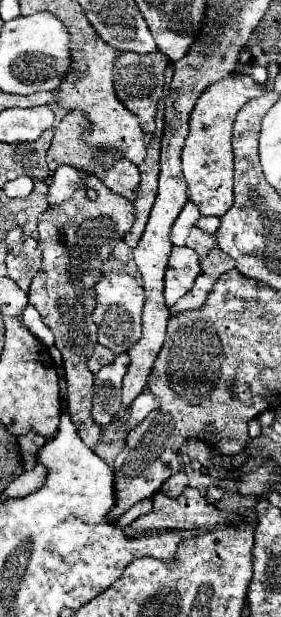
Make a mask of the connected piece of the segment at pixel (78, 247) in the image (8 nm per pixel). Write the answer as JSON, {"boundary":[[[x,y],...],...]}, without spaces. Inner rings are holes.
{"boundary":[[[94,173],[86,175],[82,185],[76,189],[76,193],[68,201],[54,205],[54,207],[48,207],[42,213],[42,217],[38,219],[38,233],[40,233],[38,245],[42,251],[42,265],[40,265],[40,271],[36,273],[36,277],[32,279],[28,299],[38,309],[38,313],[42,315],[42,321],[52,329],[52,333],[56,337],[54,345],[62,353],[62,361],[64,361],[64,369],[66,369],[66,381],[68,381],[68,411],[70,411],[72,421],[80,429],[82,441],[93,451],[103,437],[103,427],[98,427],[90,415],[92,397],[94,397],[94,375],[90,373],[88,365],[86,365],[86,361],[90,359],[90,353],[96,345],[96,325],[92,321],[94,281],[98,281],[98,277],[102,275],[102,261],[106,261],[110,257],[114,243],[124,237],[124,233],[130,229],[132,221],[134,221],[134,205],[128,201],[122,201],[118,195],[110,193],[110,189]],[[88,189],[96,191],[94,199],[88,197]]]}

